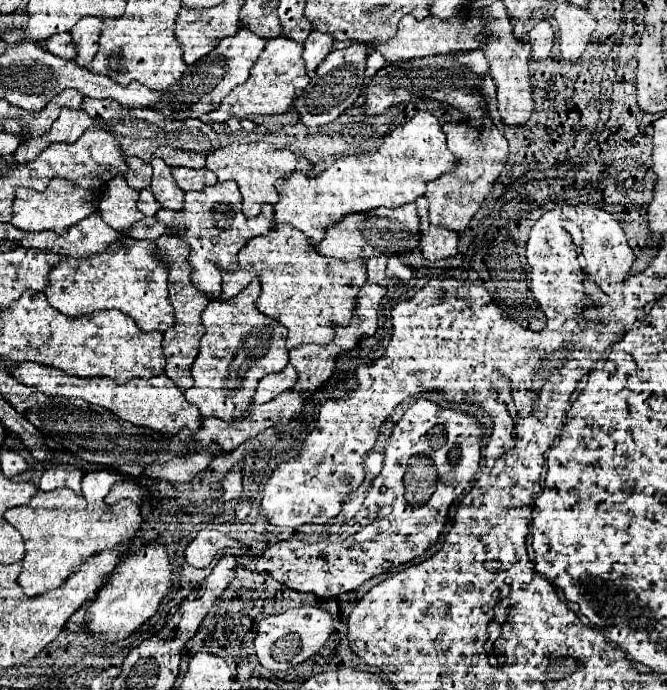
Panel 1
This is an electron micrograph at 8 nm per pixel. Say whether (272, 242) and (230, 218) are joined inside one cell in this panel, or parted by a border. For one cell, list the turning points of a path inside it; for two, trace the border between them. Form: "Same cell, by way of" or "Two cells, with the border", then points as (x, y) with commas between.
Two cells, with the border (222, 276), (224, 272), (237, 271), (239, 269), (238, 254), (245, 246), (245, 243), (252, 240), (252, 238), (265, 236), (273, 225)

